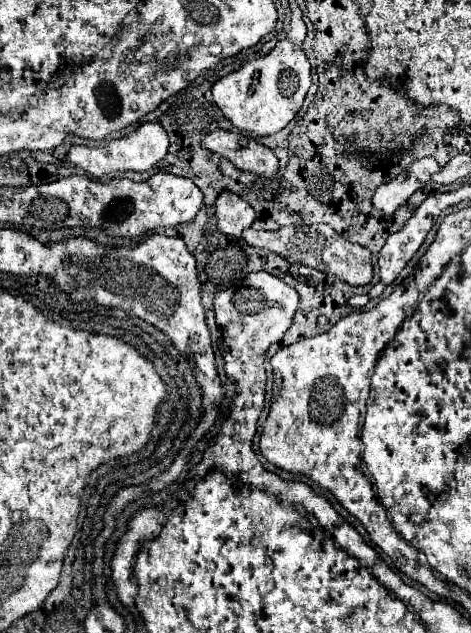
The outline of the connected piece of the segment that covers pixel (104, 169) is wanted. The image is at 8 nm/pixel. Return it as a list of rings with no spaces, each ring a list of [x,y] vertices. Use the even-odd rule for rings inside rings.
[[[143,123],[129,137],[113,139],[109,145],[103,147],[71,147],[69,159],[73,165],[85,169],[89,175],[105,177],[113,171],[149,171],[167,155],[167,149],[169,149],[167,131],[159,123]]]

